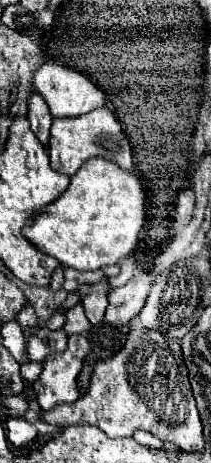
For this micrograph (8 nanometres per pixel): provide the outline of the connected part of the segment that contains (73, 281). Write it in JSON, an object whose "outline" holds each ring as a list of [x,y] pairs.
{"outline":[[[64,269],[64,285],[62,289],[72,293],[78,289],[82,283],[98,283],[104,279],[104,273],[98,271],[74,271],[74,269]]]}

